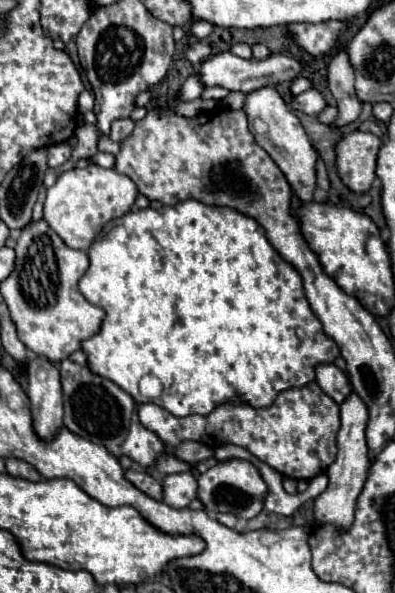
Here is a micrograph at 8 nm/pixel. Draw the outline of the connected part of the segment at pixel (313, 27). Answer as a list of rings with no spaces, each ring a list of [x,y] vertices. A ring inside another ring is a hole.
[[[329,20],[321,24],[291,24],[289,26],[299,46],[303,46],[311,56],[323,56],[331,52],[345,28],[347,24],[339,20]]]

